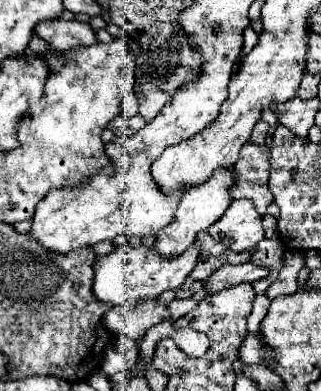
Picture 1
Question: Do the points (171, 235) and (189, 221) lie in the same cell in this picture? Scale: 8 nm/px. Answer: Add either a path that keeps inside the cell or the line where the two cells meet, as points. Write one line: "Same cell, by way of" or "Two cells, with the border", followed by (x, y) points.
Same cell, by way of (180, 229)

